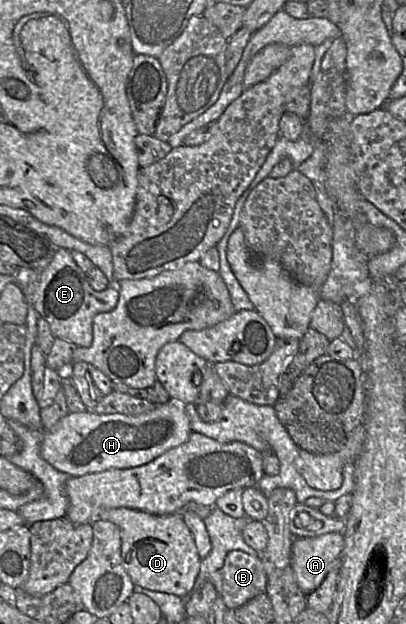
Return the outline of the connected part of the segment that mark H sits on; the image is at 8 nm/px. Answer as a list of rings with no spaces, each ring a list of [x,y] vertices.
[[[173,401],[140,415],[97,414],[93,411],[67,413],[50,430],[43,432],[40,456],[69,477],[98,473],[109,469],[125,469],[146,464],[167,450],[186,442],[192,433],[190,420],[182,405]]]

